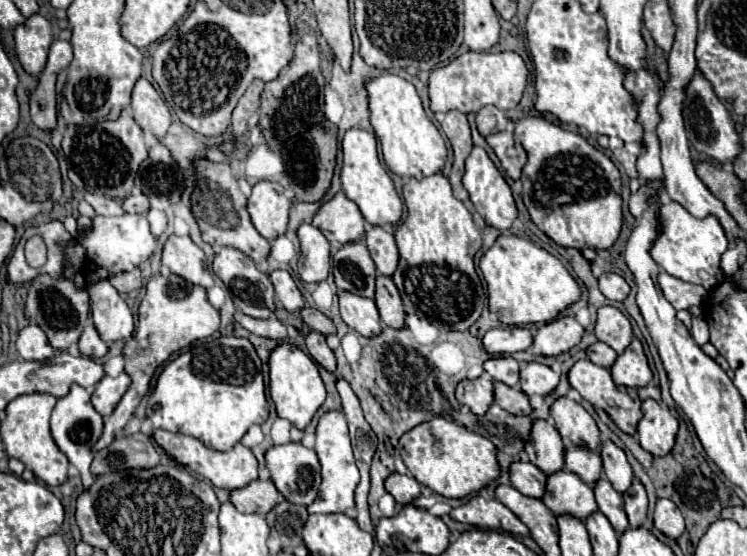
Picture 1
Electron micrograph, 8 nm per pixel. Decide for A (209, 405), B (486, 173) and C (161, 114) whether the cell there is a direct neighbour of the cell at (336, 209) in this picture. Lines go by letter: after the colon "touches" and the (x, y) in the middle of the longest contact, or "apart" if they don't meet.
A: apart
B: apart
C: apart

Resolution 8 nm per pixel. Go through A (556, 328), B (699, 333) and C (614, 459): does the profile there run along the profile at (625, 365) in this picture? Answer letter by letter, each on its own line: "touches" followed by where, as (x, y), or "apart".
A: apart
B: apart
C: apart

